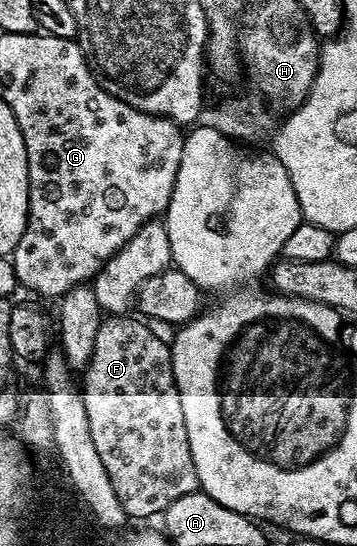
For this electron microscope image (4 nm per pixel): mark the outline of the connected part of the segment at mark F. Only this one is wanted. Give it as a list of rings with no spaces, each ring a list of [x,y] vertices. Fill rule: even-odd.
[[[102,318],[99,333],[95,333],[91,361],[83,372],[85,380],[79,383],[99,461],[103,461],[103,469],[107,469],[107,477],[111,479],[111,489],[115,489],[115,497],[130,520],[160,516],[171,501],[179,501],[179,497],[187,497],[187,493],[199,489],[195,465],[191,461],[191,445],[187,445],[187,425],[183,425],[183,401],[179,401],[179,389],[173,376],[170,344],[159,341],[159,337],[151,333],[148,322],[133,318]]]

